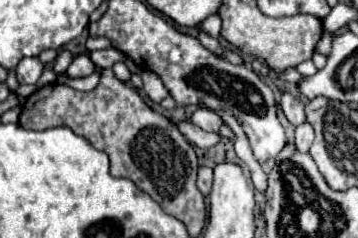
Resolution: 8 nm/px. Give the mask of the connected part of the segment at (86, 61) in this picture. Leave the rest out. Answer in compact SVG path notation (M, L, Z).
M79 55L79 57L73 59L73 63L69 65L69 69L67 69L65 73L67 73L67 77L75 79L75 77L87 77L87 75L91 75L93 71L95 71L93 61L91 61L87 55Z

